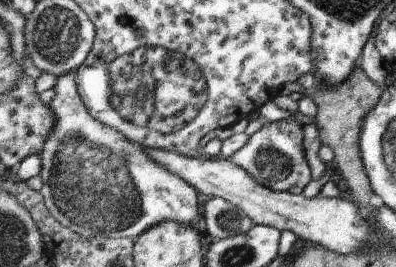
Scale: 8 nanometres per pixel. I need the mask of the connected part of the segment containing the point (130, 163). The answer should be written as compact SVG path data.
M76 70L64 73L58 77L58 82L54 85L55 96L52 99L49 107L55 116L55 126L52 127L51 135L47 136L44 141L43 150L39 152L41 156L41 171L39 177L41 178L42 186L39 193L43 196L44 204L48 212L62 225L69 228L71 231L78 233L85 237L93 237L96 235L104 235L105 237L112 237L113 239L129 238L135 240L142 235L152 225L159 222L169 220L178 221L187 225L193 225L198 221L198 194L199 192L190 183L185 181L181 176L178 176L163 167L158 161L153 161L153 158L145 151L145 146L127 139L127 136L121 134L119 130L105 125L102 122L96 122L94 117L87 117L86 105L83 103L82 97L78 91L78 79Z

